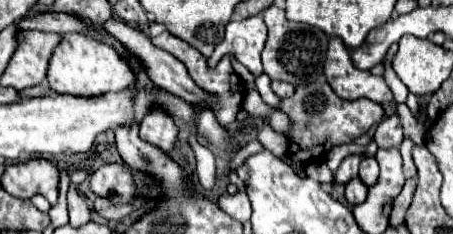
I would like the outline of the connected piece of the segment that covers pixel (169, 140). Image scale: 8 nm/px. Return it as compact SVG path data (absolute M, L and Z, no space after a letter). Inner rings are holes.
M154 107L154 111L144 115L144 119L140 121L140 137L162 151L170 151L178 137L178 129L170 115Z

